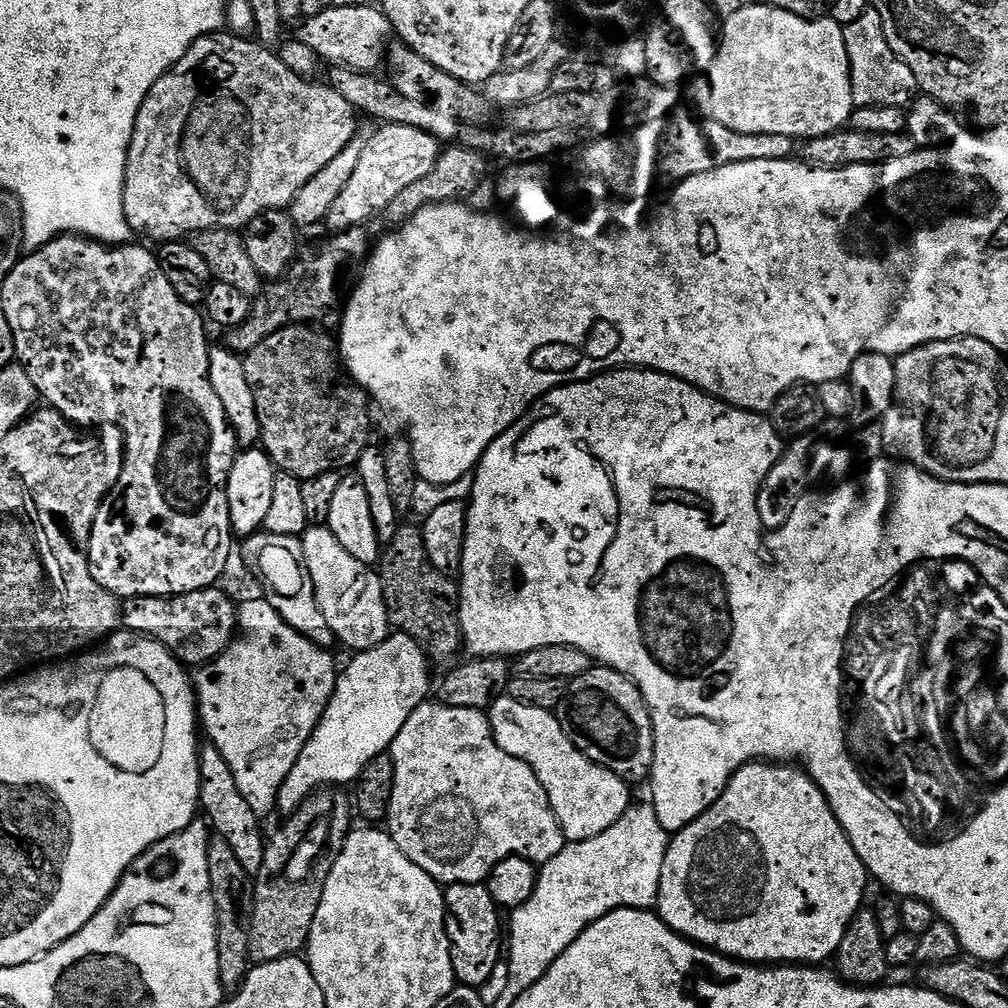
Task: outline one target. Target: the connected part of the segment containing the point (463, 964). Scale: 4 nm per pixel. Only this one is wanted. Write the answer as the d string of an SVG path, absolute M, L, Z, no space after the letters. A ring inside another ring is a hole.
M487 883L449 884L444 888L444 925L452 947L452 965L457 981L463 987L484 987L502 960L501 909L494 902Z

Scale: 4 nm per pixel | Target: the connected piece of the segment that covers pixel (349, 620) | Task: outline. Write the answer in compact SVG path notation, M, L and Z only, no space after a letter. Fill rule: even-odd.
M310 526L304 531L304 561L314 586L318 606L337 641L351 650L378 646L390 635L388 611L380 577L369 565L358 562L338 543L326 526Z

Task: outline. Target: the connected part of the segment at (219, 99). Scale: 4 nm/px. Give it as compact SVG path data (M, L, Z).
M240 34L224 35L203 36L192 43L190 50L186 50L182 59L165 76L158 78L158 82L154 82L138 110L124 170L124 217L137 237L149 236L150 239L156 240L155 242L180 242L185 239L184 232L195 234L242 230L258 214L287 209L306 182L310 182L353 138L357 137L358 112L335 89L324 82L312 84L316 82L309 82L305 77L286 70L279 55L255 39L245 38Z

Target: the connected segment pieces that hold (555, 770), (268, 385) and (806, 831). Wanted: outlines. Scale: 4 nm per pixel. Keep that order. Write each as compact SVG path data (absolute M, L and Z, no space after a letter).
M505 694L493 702L491 708L487 709L486 715L498 746L502 750L506 750L506 754L526 762L530 766L530 770L534 770L538 782L542 782L542 786L546 790L546 798L550 798L550 806L558 818L560 828L564 831L565 841L594 838L598 834L602 834L602 830L610 830L610 826L614 826L614 822L618 822L618 818L622 818L622 814L628 809L630 803L629 785L610 770L598 766L593 760L579 752L574 746L574 742L570 742L570 738L562 730L555 711L526 704L519 698Z
M287 324L282 330L270 334L266 342L258 342L258 346L243 357L246 386L250 386L250 394L254 394L254 406L260 423L259 443L279 471L294 474L294 478L302 482L318 478L318 474L343 473L344 468L351 469L373 443L369 401L359 387L340 381L338 344L328 336L331 335L312 326Z
M784 762L745 764L733 774L724 793L705 812L671 837L666 862L662 866L658 915L673 932L702 948L719 952L721 956L726 956L730 960L757 966L820 966L823 965L823 960L831 961L835 957L838 946L846 934L846 926L850 926L856 913L861 911L864 887L870 884L870 877L858 854L854 854L850 838L846 838L838 818L832 813L824 791L812 781L807 771L792 767L796 766L789 766Z

